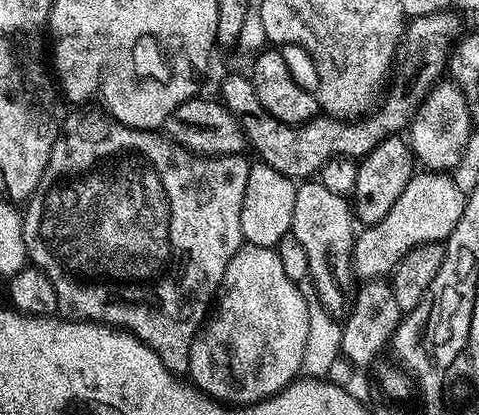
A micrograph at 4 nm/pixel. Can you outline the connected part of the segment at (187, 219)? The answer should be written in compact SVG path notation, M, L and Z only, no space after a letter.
M77 107L77 109L66 116L64 123L61 125L61 133L55 139L55 147L51 147L51 159L47 163L47 167L43 171L43 179L39 179L39 187L33 196L29 198L23 209L21 226L23 227L23 243L28 260L32 262L36 268L43 271L43 275L47 275L47 279L51 279L51 287L55 287L55 295L57 296L57 308L62 318L71 321L98 321L100 325L112 325L114 329L124 329L137 337L144 345L151 347L151 351L155 351L155 355L159 355L161 362L171 370L172 373L185 375L189 372L189 364L191 363L191 347L194 339L197 338L199 330L204 326L207 320L207 314L210 312L211 306L214 304L215 298L218 296L221 280L227 271L227 263L231 263L231 259L241 250L243 238L241 236L241 224L239 223L239 211L243 207L243 191L247 191L247 175L249 174L249 166L251 164L248 156L232 153L226 157L200 157L198 153L187 151L183 146L177 145L168 137L160 132L151 129L132 129L129 125L124 125L116 121L114 117L102 111L97 107Z

